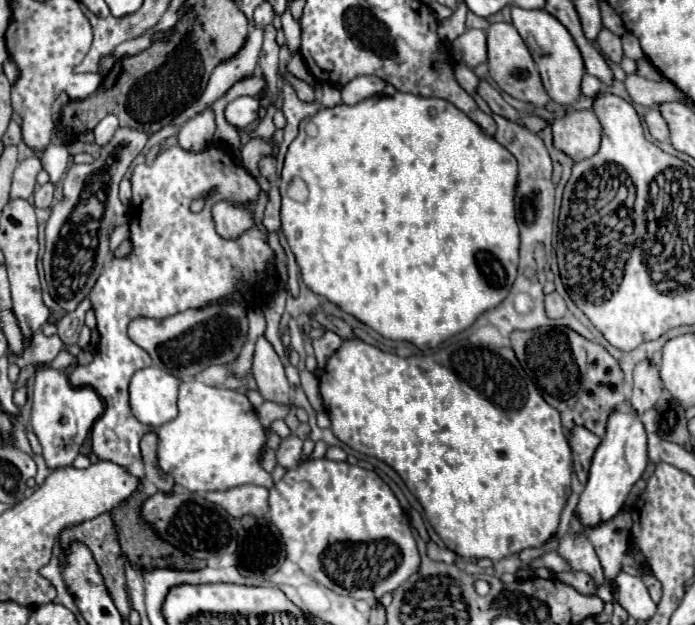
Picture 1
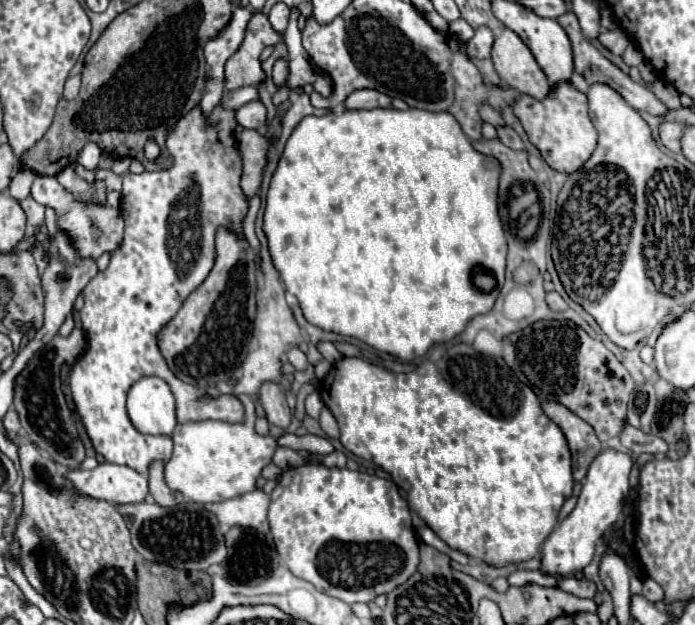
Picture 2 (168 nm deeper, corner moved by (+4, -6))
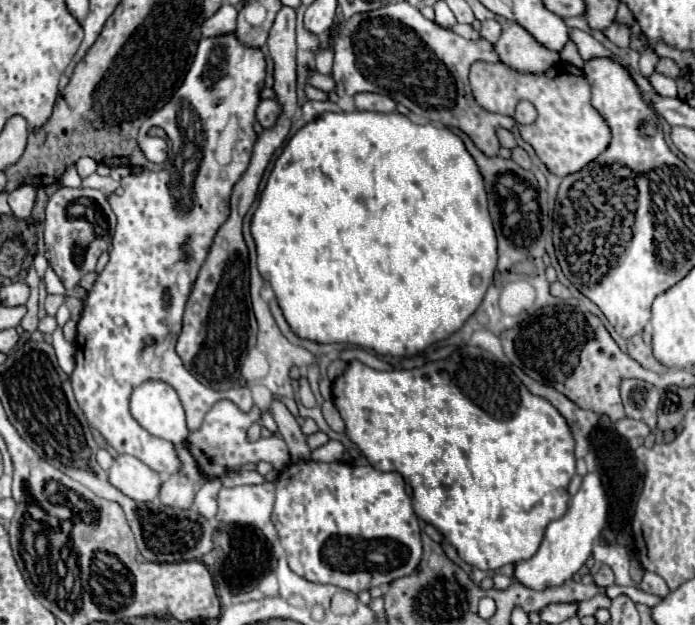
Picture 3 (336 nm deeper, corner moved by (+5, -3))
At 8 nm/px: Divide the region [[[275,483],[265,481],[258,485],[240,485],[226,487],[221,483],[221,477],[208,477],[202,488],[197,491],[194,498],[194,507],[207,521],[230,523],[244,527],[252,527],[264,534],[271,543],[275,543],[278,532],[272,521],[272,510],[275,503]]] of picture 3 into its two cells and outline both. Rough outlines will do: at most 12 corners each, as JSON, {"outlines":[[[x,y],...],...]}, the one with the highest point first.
{"outlines":[[[208,477],[194,498],[194,507],[215,522],[221,477]],[[275,483],[222,485],[215,522],[252,527],[273,544]]]}

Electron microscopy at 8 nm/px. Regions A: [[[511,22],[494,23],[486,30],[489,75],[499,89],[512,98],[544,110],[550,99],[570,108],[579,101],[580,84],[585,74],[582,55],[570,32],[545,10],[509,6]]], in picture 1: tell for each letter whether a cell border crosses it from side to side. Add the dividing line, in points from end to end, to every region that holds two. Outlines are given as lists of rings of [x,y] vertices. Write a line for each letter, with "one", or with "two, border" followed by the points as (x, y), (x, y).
A: two, border (511, 22), (531, 54), (543, 87), (551, 98)

